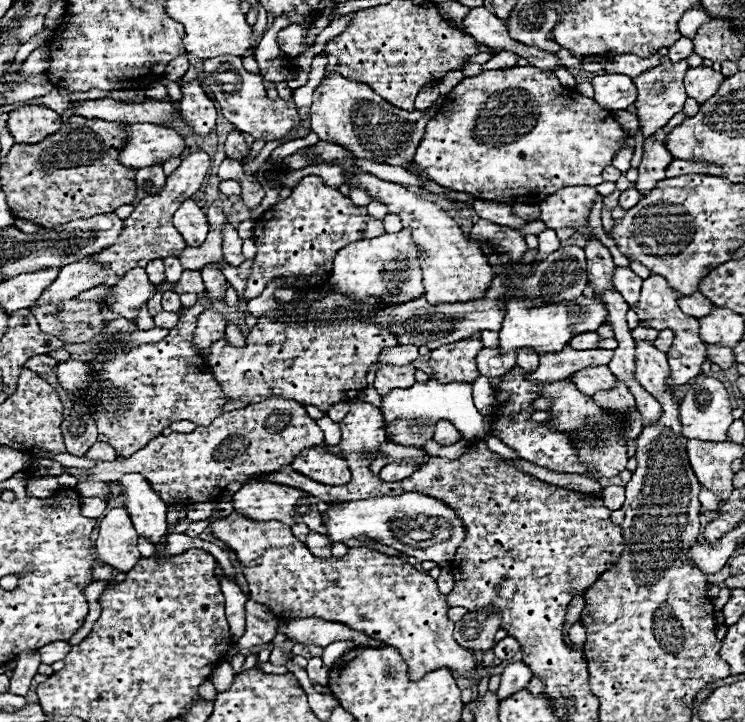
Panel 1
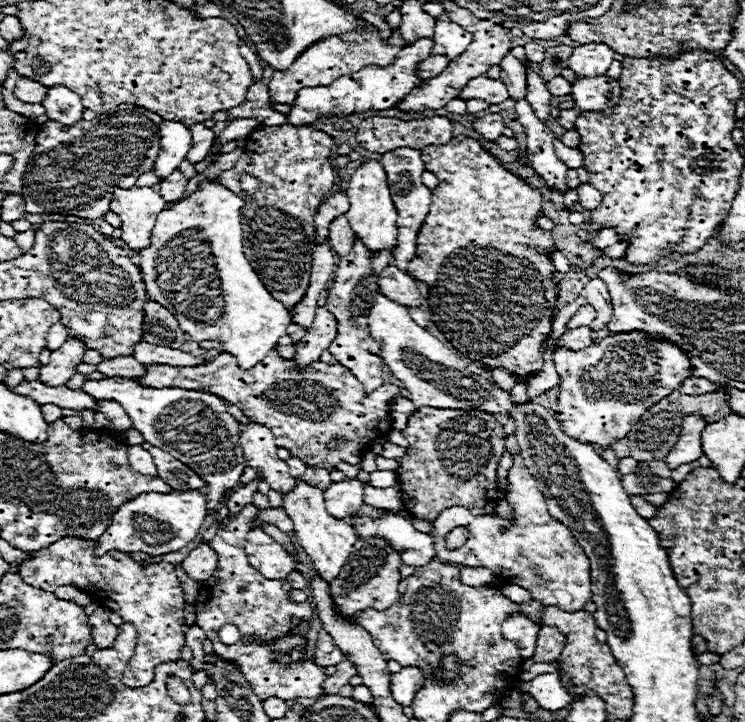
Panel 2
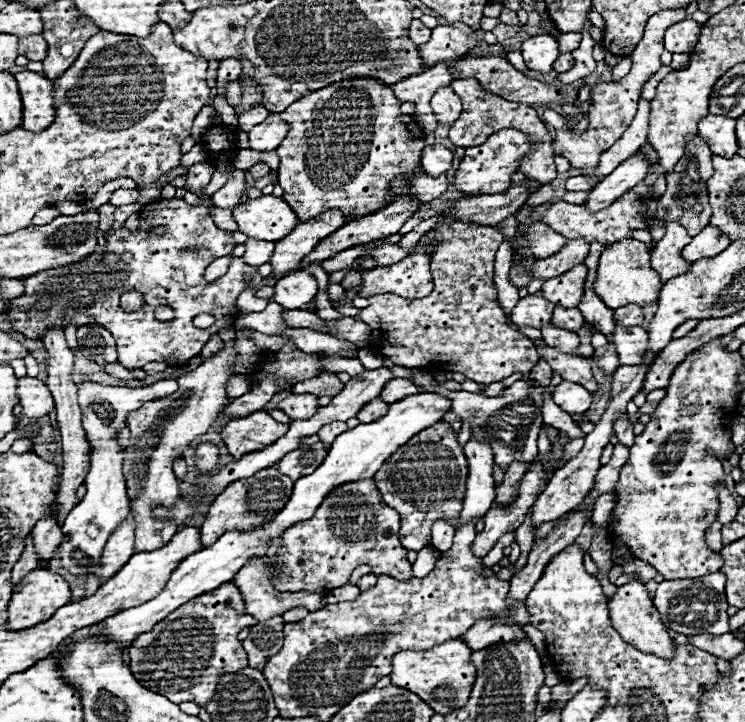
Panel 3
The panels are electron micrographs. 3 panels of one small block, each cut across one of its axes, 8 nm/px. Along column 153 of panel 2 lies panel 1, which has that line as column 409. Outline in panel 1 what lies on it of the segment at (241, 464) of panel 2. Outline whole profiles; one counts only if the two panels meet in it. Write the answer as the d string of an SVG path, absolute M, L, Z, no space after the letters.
M430 378L428 382L416 382L412 388L396 388L382 398L382 416L388 440L402 446L422 446L424 440L432 438L432 430L438 420L452 422L466 442L486 438L482 414L472 404L472 382L444 384L436 378Z

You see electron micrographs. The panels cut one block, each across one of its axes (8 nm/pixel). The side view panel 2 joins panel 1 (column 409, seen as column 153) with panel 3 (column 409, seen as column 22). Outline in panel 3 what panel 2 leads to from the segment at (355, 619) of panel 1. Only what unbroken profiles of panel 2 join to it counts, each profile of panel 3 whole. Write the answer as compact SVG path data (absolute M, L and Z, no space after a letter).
M360 480L334 488L316 510L314 518L294 524L282 534L282 546L270 560L270 582L278 592L316 592L328 594L334 588L348 584L354 568L368 564L372 574L396 576L408 580L412 564L398 540L400 516L386 506L376 482Z

